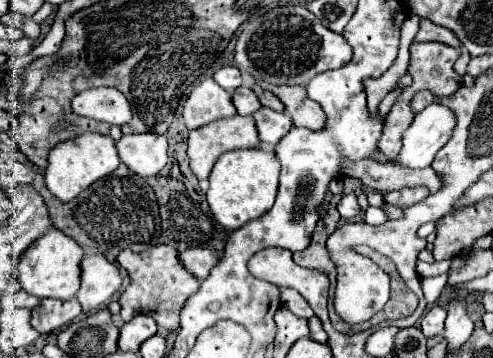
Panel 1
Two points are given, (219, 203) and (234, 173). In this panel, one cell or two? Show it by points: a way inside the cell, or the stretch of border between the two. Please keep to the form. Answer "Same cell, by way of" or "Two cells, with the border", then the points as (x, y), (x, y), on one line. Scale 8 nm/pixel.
Same cell, by way of (228, 189)

